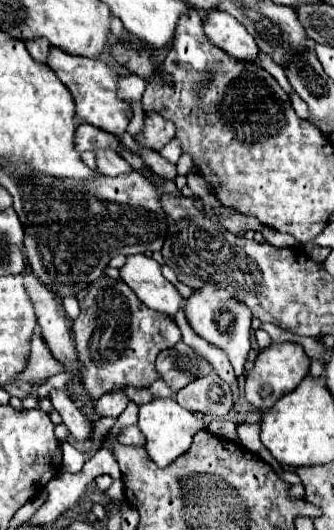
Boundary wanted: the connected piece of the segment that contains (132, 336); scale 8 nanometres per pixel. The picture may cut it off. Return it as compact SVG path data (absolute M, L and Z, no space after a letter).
M107 275L93 281L77 295L81 315L73 323L75 351L81 369L81 381L91 399L99 399L113 385L149 387L159 379L155 357L159 351L173 347L179 339L179 327L163 313L145 307L131 287L121 279Z

